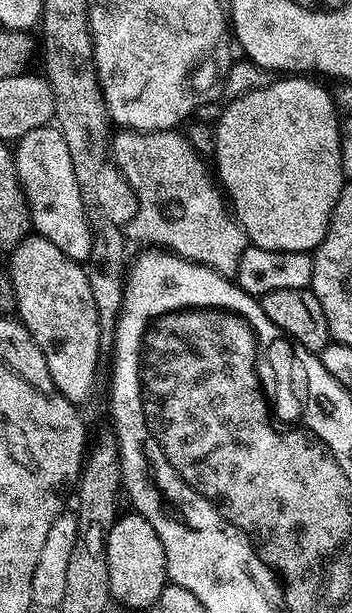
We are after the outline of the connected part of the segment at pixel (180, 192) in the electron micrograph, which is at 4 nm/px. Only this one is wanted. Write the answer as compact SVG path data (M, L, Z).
M121 130L112 137L111 155L119 171L125 175L131 190L137 195L137 213L133 215L131 228L151 240L152 245L164 246L193 264L202 264L221 276L236 277L239 258L247 247L247 237L241 223L233 215L227 197L214 173L207 165L206 157L196 152L187 138L177 130L167 132L138 132Z

